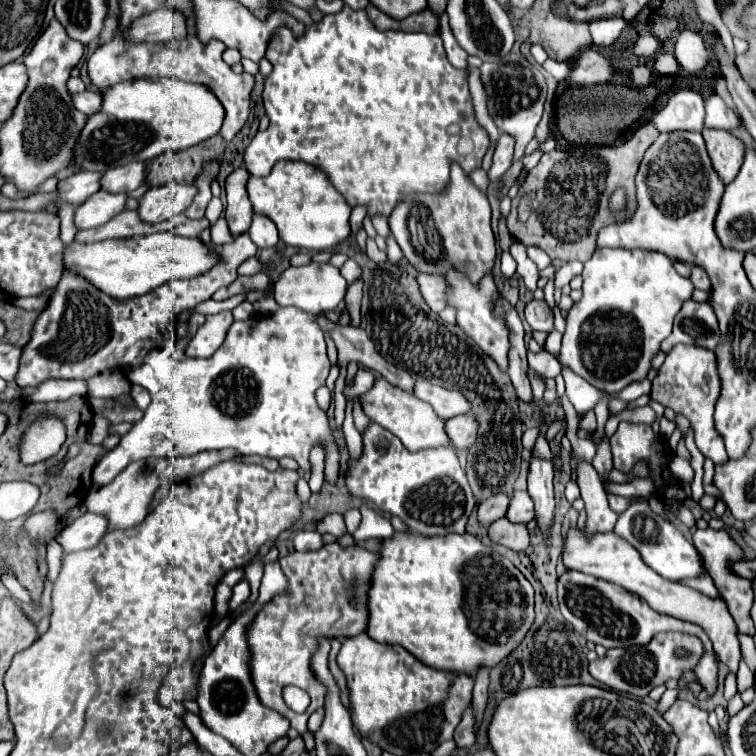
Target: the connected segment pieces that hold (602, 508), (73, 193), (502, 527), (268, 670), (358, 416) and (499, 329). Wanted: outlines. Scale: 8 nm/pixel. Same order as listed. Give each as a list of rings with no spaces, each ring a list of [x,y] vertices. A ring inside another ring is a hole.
[[[590,464],[578,466],[578,486],[582,492],[582,500],[586,502],[586,512],[588,512],[586,530],[588,530],[588,534],[612,530],[618,520],[618,514],[608,506],[604,484],[600,482],[596,470]]]
[[[78,172],[66,180],[60,180],[58,190],[62,202],[82,204],[86,198],[100,190],[100,180],[102,180],[100,172]]]
[[[506,516],[492,522],[488,528],[488,534],[494,544],[502,544],[512,550],[524,550],[530,546],[530,532],[528,532],[526,524],[510,522],[510,520],[506,520]]]
[[[338,542],[324,544],[320,550],[314,550],[314,552],[290,552],[288,556],[282,556],[280,564],[282,564],[284,574],[290,580],[290,596],[276,596],[276,600],[272,600],[272,604],[268,604],[268,606],[264,606],[264,610],[260,610],[260,614],[248,628],[248,642],[250,642],[250,652],[252,652],[252,682],[256,684],[258,698],[264,706],[268,706],[268,708],[280,712],[284,718],[288,718],[290,726],[294,726],[300,734],[306,730],[308,716],[316,708],[324,706],[324,700],[328,694],[328,688],[318,680],[318,676],[312,670],[312,656],[316,654],[322,638],[342,640],[342,638],[350,638],[350,636],[366,632],[368,618],[370,618],[368,592],[372,588],[372,574],[374,574],[378,560],[380,560],[380,554],[370,552],[364,546],[352,544],[352,546],[344,548]],[[288,684],[304,688],[310,694],[312,704],[308,706],[306,712],[296,714],[284,704],[282,688]]]
[[[359,397],[354,398],[353,402],[353,419],[355,427],[362,432],[370,423],[370,419],[364,414]]]
[[[448,272],[446,276],[450,290],[448,290],[448,304],[452,304],[458,314],[456,314],[456,322],[460,328],[464,328],[464,332],[468,332],[468,336],[472,336],[472,340],[476,340],[476,344],[480,344],[480,348],[484,348],[484,352],[488,352],[498,364],[500,368],[508,368],[508,328],[504,326],[502,320],[496,320],[492,316],[492,302],[498,296],[498,288],[494,284],[492,274],[484,276],[482,282],[478,286],[474,286],[470,280],[466,280],[464,274],[460,272]]]

